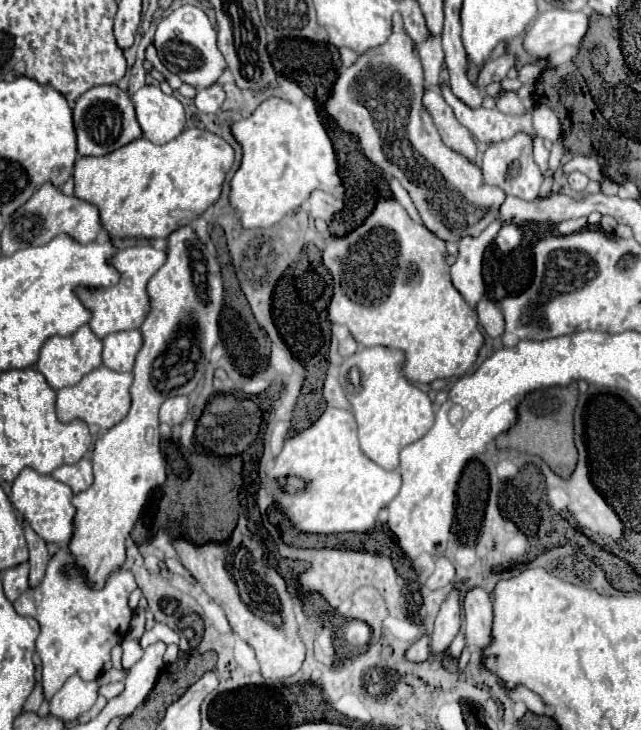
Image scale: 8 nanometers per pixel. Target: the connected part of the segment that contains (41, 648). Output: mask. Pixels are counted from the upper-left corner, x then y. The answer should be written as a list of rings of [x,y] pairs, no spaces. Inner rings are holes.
[[[62,546],[50,558],[42,582],[20,594],[14,602],[16,612],[32,616],[40,624],[36,652],[42,658],[42,686],[48,700],[74,674],[82,680],[96,680],[100,676],[102,666],[110,660],[112,646],[120,644],[128,634],[134,614],[128,606],[128,596],[134,588],[134,574],[122,568],[108,576],[104,588],[90,588],[84,570],[76,566],[68,546]]]

